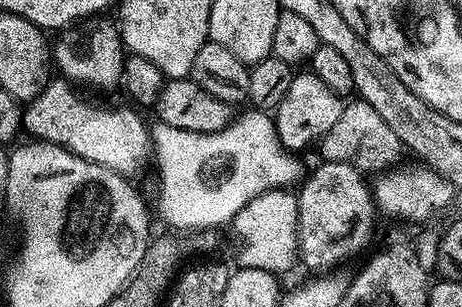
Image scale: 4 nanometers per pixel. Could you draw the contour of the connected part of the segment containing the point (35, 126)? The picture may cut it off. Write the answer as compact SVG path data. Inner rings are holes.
M51 78L35 99L25 104L22 127L34 141L63 147L81 159L112 169L118 175L135 177L152 163L152 131L130 107L97 107L81 99L65 78Z

